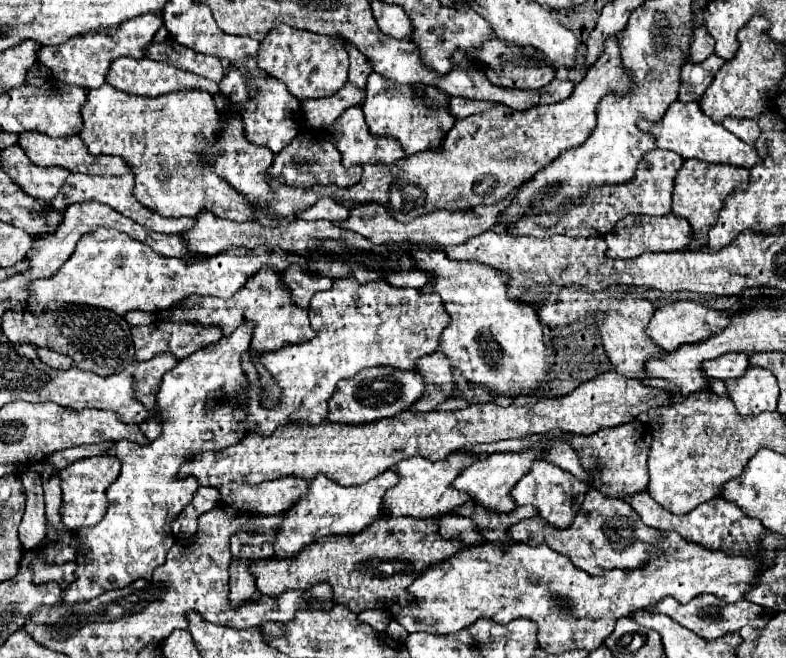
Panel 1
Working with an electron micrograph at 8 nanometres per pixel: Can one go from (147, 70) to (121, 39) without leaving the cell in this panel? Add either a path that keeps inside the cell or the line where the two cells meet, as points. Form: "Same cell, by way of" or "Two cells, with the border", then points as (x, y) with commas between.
Two cells, with the border (106, 82), (109, 67), (119, 57), (129, 56), (135, 59), (142, 59), (146, 56)

